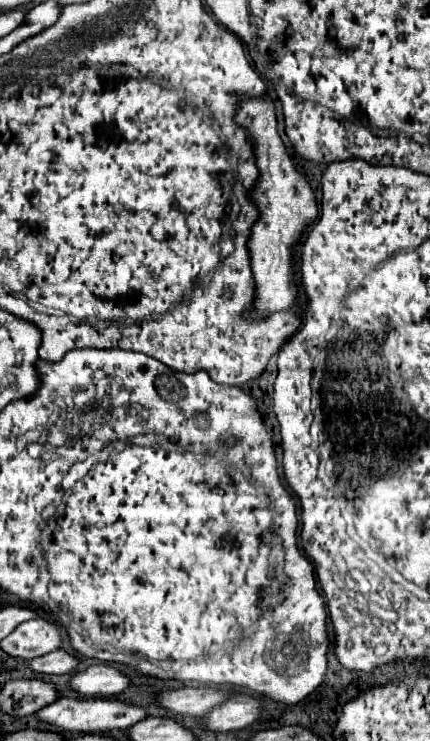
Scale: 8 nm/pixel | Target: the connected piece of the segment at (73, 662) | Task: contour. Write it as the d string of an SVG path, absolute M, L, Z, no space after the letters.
M54 650L30 662L30 668L40 674L66 674L66 672L74 672L76 666L78 666L78 658L68 654L66 650Z

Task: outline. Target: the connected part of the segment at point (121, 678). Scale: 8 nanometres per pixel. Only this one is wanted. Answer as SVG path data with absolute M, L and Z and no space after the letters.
M94 664L72 676L72 688L84 696L116 696L132 686L132 678L110 664Z

